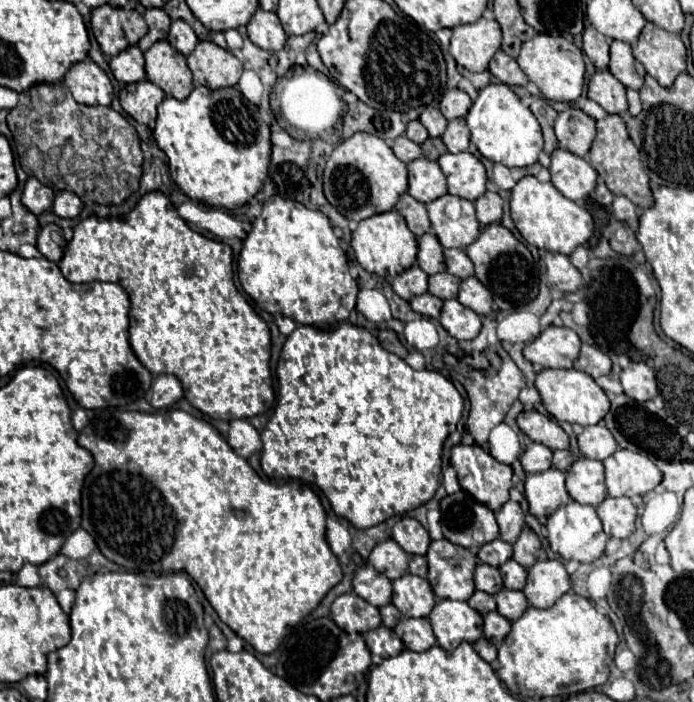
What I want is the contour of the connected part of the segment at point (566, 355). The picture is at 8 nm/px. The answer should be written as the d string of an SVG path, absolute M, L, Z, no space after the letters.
M547 327L537 339L525 345L523 355L527 361L551 369L571 369L579 355L581 339L573 329L567 327Z

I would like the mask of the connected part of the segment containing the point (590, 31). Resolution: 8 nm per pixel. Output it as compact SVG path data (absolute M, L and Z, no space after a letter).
M587 25L583 31L583 51L597 69L609 65L609 41L591 25Z

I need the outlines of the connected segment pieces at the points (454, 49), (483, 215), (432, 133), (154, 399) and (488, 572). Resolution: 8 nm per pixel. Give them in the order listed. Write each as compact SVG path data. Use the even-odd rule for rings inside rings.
M479 19L453 29L449 53L467 71L485 71L493 55L501 49L501 27L495 19Z
M487 191L475 201L475 209L477 209L477 219L481 225L499 223L503 215L503 199L499 197L499 193Z
M427 107L421 113L419 121L427 127L429 137L441 137L443 131L445 131L445 127L447 127L447 119L441 115L441 111L437 107Z
M157 375L151 387L151 405L155 409L167 409L183 397L183 387L175 375Z
M479 563L477 569L475 569L475 587L479 591L491 593L491 595L501 591L503 589L503 579L501 579L499 569L491 567L487 563Z

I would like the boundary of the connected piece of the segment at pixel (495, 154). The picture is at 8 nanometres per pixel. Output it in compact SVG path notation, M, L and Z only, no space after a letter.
M491 83L479 91L477 101L473 103L473 107L467 113L467 125L471 131L471 143L475 143L479 153L493 163L503 163L505 167L529 167L529 165L537 163L539 153L543 151L543 135L541 135L537 117L531 113L529 107L525 107L521 103L521 99L505 83Z

